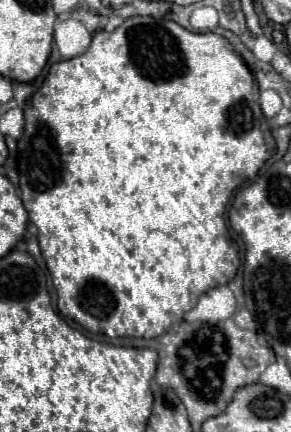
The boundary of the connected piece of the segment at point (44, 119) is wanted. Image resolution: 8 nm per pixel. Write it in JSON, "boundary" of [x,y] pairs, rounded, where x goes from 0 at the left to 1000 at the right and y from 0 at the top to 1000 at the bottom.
{"boundary":[[[443,39],[388,72],[333,72],[320,76],[320,95],[285,127],[182,146],[168,155],[148,197],[113,215],[107,243],[79,257],[86,299],[79,317],[58,326],[58,391],[72,461],[100,493],[100,512],[134,530],[134,572],[196,669],[196,711],[216,734],[265,743],[313,771],[354,771],[368,780],[519,785],[615,748],[629,725],[677,706],[684,683],[801,646],[821,618],[821,581],[794,558],[780,516],[766,507],[773,475],[794,447],[842,414],[869,414],[897,382],[945,354],[945,322],[897,262],[883,225],[890,206],[876,192],[869,234],[869,169],[773,86],[739,76],[663,76],[601,49],[560,49],[533,39]]]}

